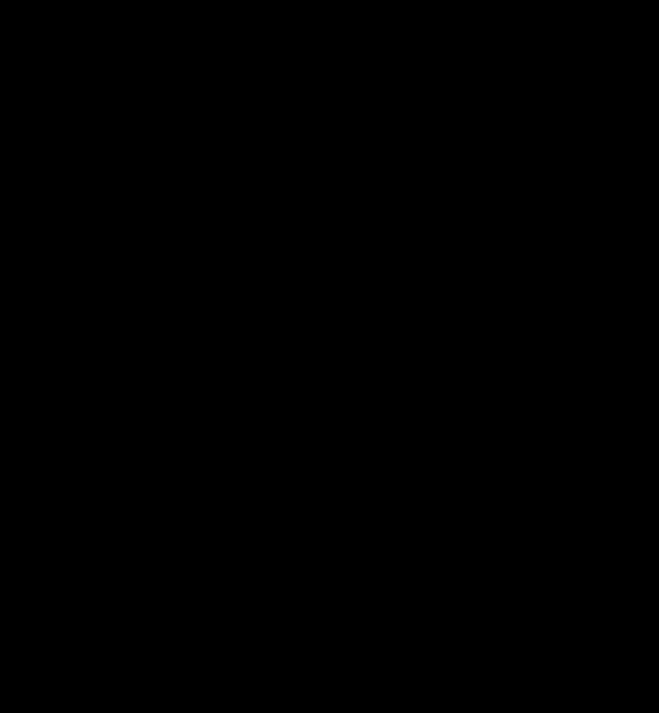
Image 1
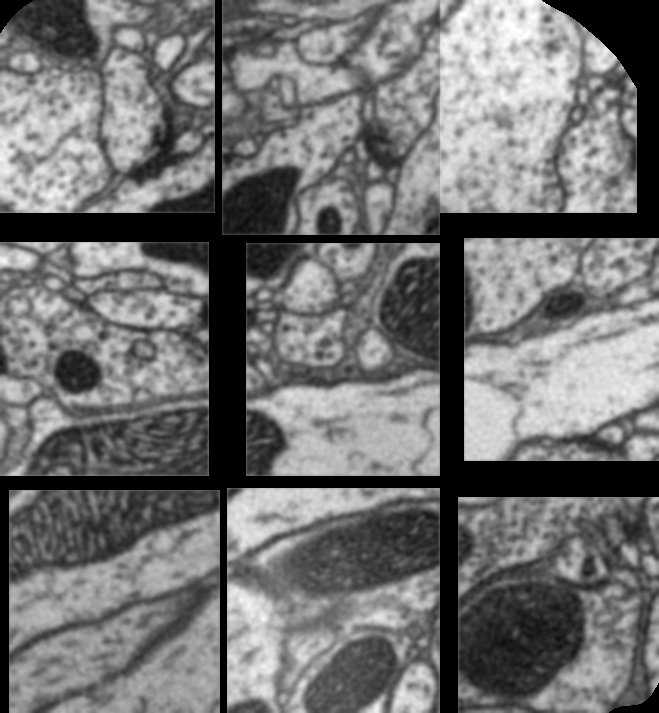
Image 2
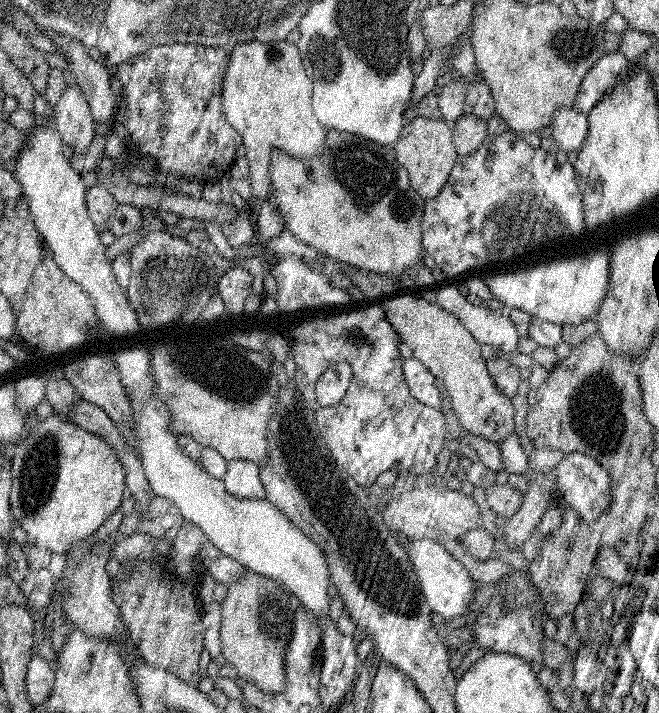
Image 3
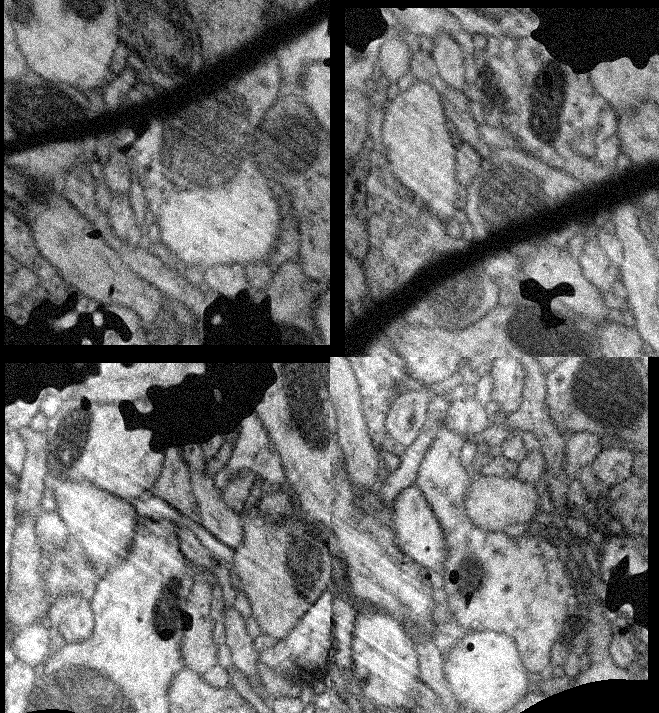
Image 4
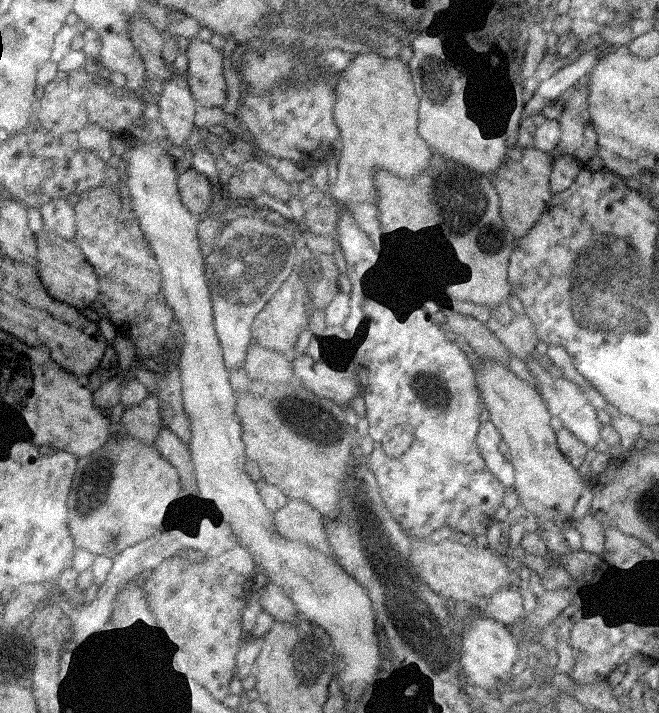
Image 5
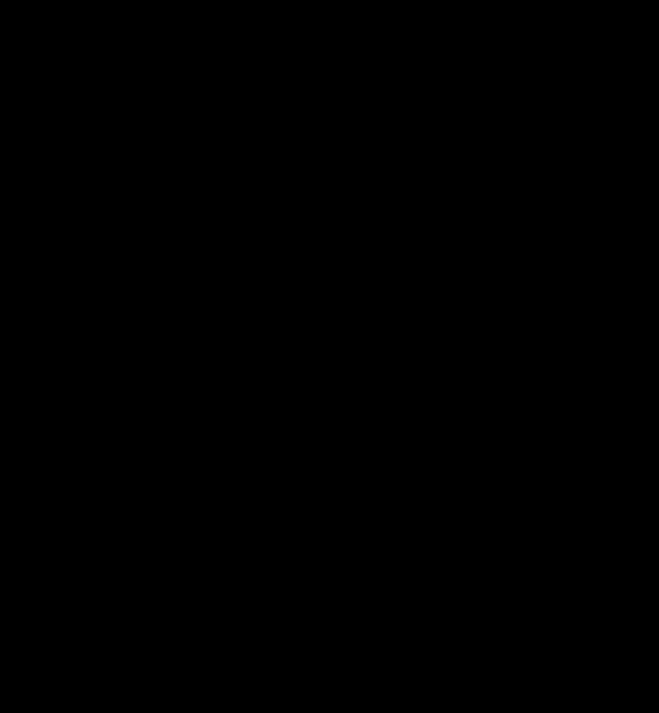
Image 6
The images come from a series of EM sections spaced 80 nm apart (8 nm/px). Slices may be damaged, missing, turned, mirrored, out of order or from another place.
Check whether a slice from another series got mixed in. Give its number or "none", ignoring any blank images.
2

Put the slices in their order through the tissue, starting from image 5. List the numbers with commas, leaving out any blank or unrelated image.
5, 3, 4

